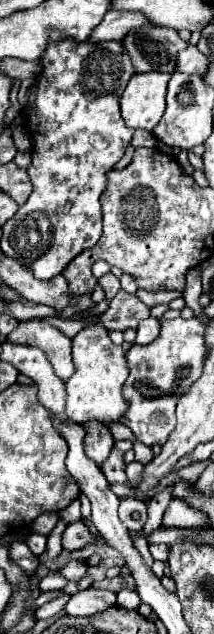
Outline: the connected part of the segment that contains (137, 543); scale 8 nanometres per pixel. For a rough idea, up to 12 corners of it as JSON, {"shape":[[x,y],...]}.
{"shape":[[129,531],[134,546],[142,555],[144,563],[152,566],[154,559],[149,545],[135,531]]}

